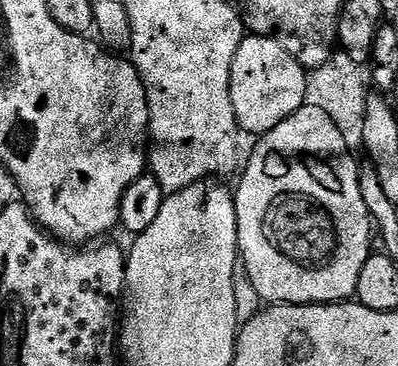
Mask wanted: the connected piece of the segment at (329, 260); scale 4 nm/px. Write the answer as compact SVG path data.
M303 106L294 115L287 117L275 129L271 129L266 135L256 140L257 148L249 159L249 164L240 172L241 184L236 184L235 198L237 201L237 249L240 262L243 264L243 275L249 278L253 291L269 305L283 303L343 303L352 300L357 293L359 285L359 273L363 273L363 265L367 265L371 248L375 243L375 226L370 218L367 205L363 201L363 193L360 192L359 163L353 160L354 152L349 149L343 134L336 128L335 121L321 109Z

